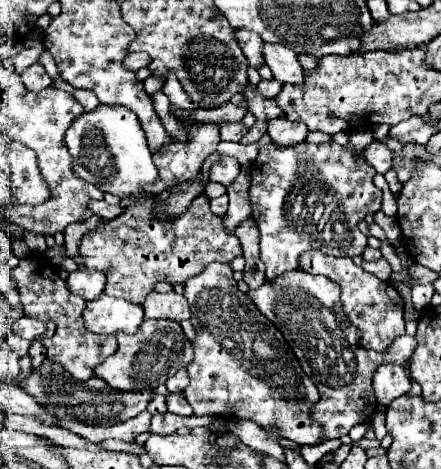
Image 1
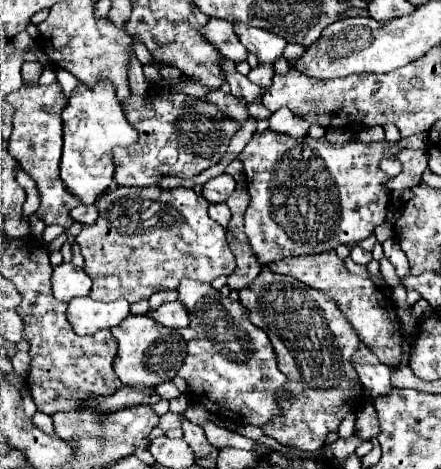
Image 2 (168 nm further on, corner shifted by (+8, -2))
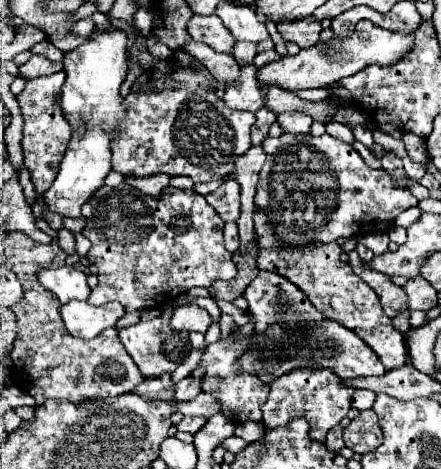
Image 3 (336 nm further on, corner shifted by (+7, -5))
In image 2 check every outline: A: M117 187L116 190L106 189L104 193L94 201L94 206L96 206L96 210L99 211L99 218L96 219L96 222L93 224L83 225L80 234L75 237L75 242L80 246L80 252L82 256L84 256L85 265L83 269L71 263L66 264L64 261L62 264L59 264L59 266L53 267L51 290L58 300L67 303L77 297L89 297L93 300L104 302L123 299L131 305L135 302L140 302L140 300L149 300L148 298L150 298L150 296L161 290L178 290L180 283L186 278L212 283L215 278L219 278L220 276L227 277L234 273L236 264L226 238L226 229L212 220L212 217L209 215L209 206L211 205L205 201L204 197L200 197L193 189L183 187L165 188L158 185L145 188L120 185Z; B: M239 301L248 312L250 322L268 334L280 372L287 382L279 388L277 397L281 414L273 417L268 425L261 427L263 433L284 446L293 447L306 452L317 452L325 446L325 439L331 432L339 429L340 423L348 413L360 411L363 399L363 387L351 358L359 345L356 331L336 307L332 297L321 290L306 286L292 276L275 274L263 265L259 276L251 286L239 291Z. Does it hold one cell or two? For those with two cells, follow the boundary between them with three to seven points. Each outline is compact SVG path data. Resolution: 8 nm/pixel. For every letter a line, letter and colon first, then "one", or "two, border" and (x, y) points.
A: two, border (83, 269), (91, 280), (89, 296)
B: one

